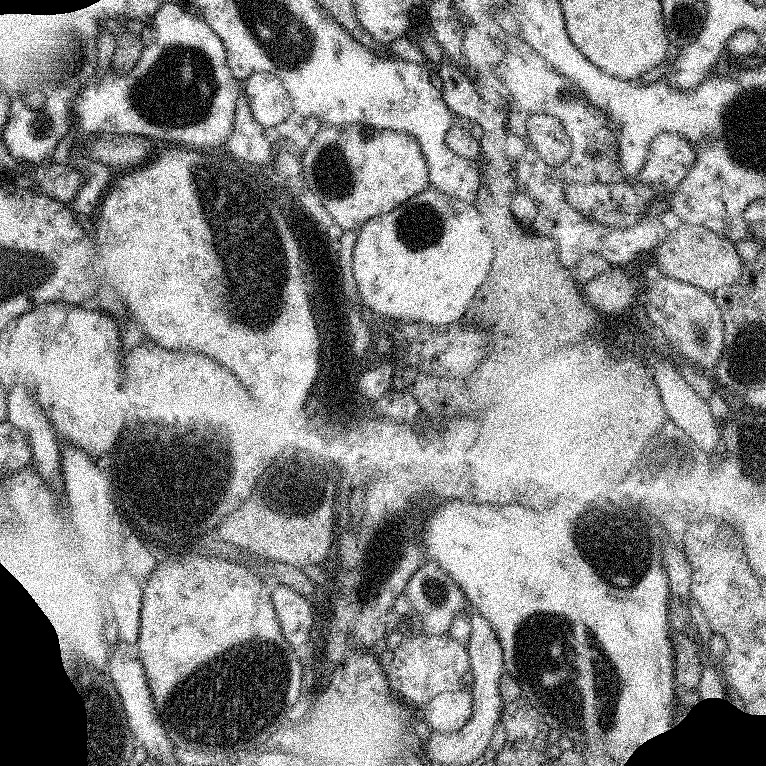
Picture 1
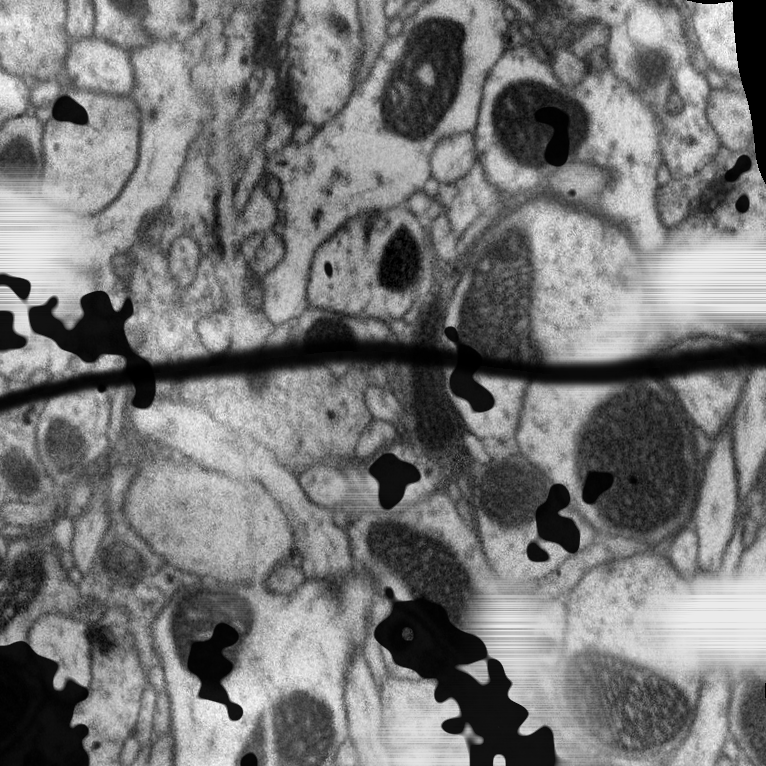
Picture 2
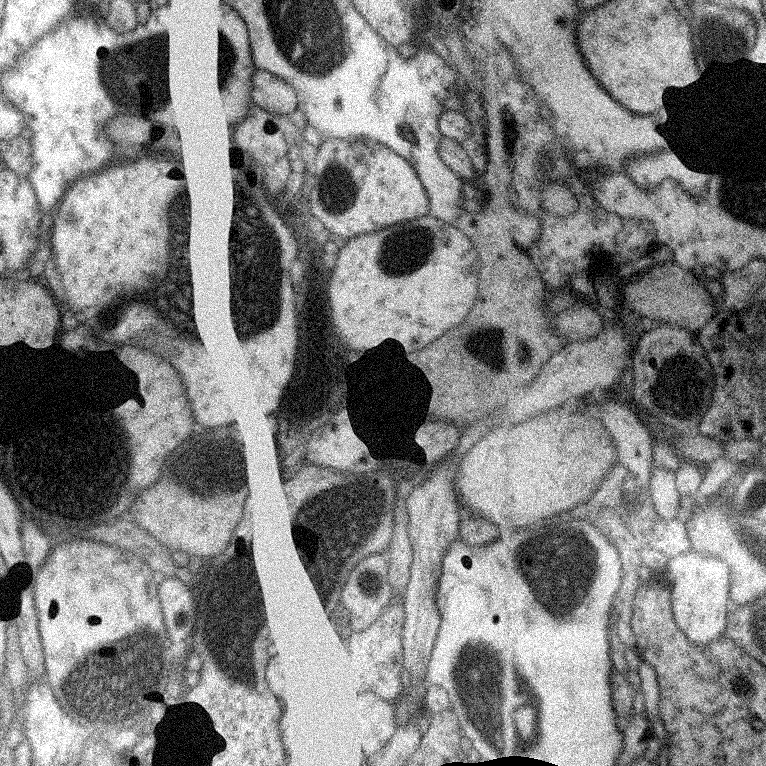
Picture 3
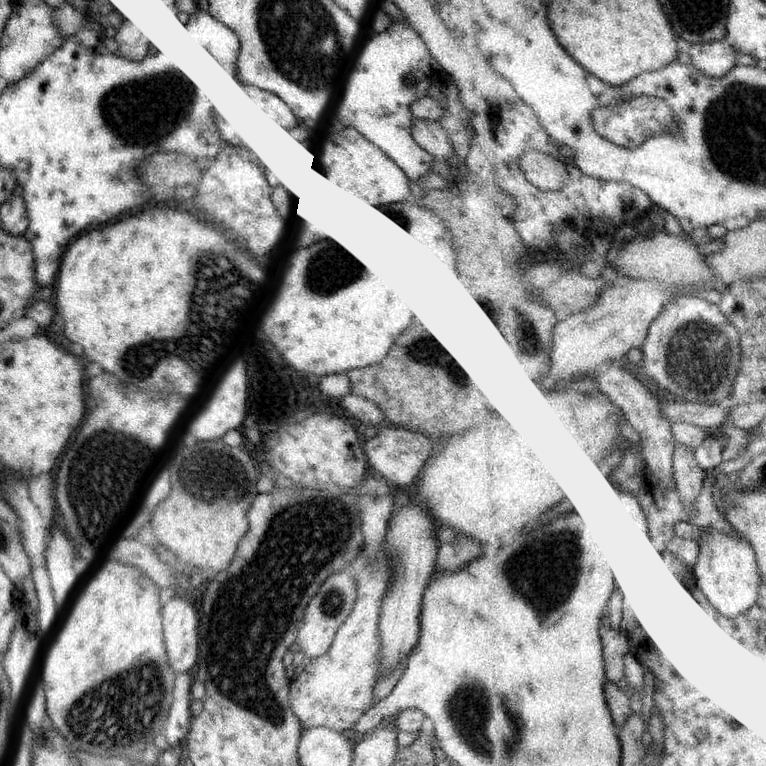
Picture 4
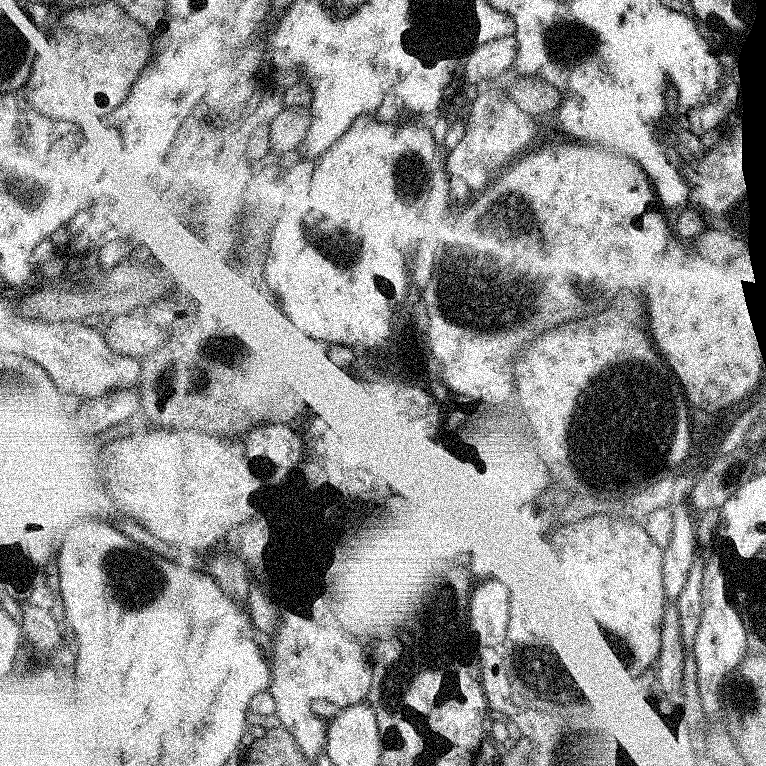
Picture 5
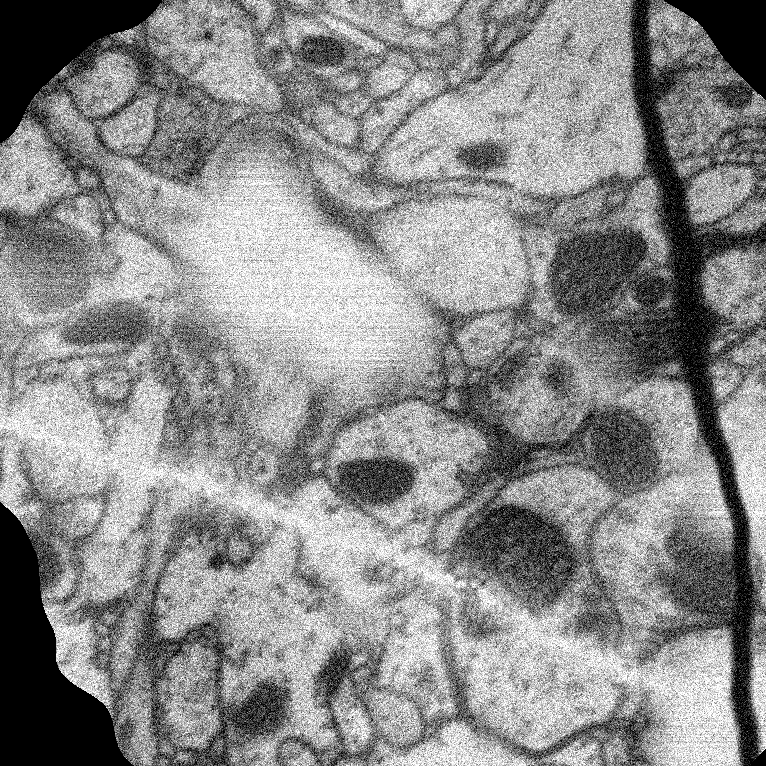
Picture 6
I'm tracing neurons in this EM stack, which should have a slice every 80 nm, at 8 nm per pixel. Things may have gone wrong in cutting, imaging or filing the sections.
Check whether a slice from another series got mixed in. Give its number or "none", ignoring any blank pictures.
none

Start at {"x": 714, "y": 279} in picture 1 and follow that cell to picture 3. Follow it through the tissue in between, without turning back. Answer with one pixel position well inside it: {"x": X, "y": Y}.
{"x": 672, "y": 295}

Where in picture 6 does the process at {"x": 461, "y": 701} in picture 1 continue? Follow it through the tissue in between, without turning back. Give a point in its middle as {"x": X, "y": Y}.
{"x": 715, "y": 193}

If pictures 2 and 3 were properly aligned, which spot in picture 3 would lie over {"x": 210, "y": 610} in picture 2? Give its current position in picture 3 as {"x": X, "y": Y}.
{"x": 553, "y": 548}

